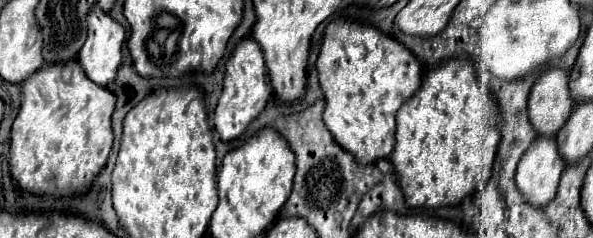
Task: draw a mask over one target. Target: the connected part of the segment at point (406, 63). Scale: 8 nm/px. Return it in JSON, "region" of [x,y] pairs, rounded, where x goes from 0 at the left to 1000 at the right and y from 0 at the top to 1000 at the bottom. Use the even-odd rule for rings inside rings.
{"region":[[[572,71],[548,113],[531,282],[548,408],[545,517],[565,601],[605,685],[653,668],[666,609],[666,475],[710,349],[713,298],[700,231],[636,113]]]}

